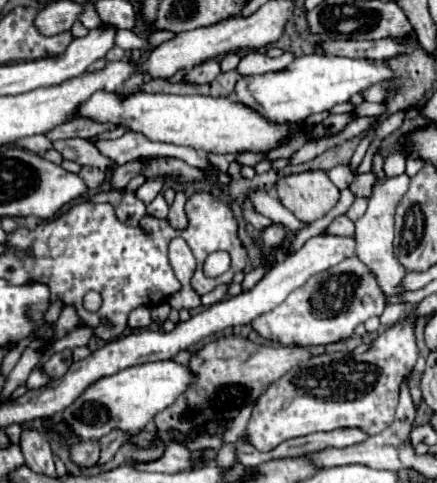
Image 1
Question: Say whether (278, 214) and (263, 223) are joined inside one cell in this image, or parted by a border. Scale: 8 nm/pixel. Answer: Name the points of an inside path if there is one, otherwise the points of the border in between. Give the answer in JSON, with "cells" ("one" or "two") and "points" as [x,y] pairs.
{"cells":"two","points":[[246,203],[250,204],[252,209],[261,213],[264,217],[272,219],[275,224]]}

